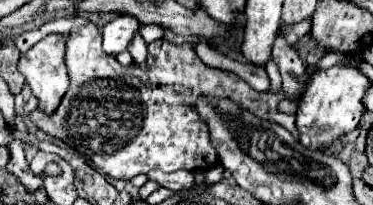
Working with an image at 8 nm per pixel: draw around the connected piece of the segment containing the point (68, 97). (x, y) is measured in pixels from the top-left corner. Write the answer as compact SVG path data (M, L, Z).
M88 23L82 29L72 29L66 43L66 65L68 73L72 77L68 91L64 93L60 105L52 113L44 113L40 107L36 107L30 113L30 119L40 131L44 131L50 137L58 137L64 143L68 143L74 149L80 149L80 155L90 159L96 169L100 169L102 175L108 175L112 179L124 179L130 181L132 177L140 173L148 173L152 169L160 169L166 173L186 169L210 169L214 163L220 163L218 151L210 143L210 131L208 125L200 119L200 115L194 111L196 99L200 95L210 99L232 99L242 109L248 109L260 119L274 121L276 125L290 131L294 137L298 137L298 129L294 123L294 115L284 115L276 109L276 105L284 99L284 93L258 93L254 91L244 79L240 79L236 73L228 73L222 69L212 69L204 65L198 55L194 53L194 47L190 43L174 45L166 39L154 41L148 45L148 57L144 63L130 67L122 67L114 57L104 55L102 51L102 35L94 23Z

